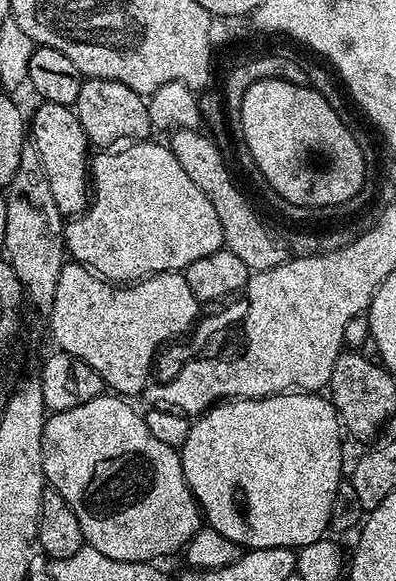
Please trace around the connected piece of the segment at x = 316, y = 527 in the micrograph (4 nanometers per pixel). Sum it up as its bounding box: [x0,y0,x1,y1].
[181,392,343,550]

